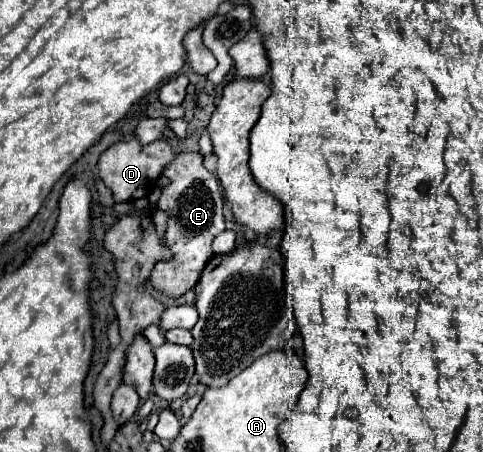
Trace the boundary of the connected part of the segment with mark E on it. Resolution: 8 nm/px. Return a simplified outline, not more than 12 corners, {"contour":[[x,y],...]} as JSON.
{"contour":[[178,153],[156,207],[170,213],[174,257],[150,273],[180,297],[196,285],[226,229],[216,177]]}

